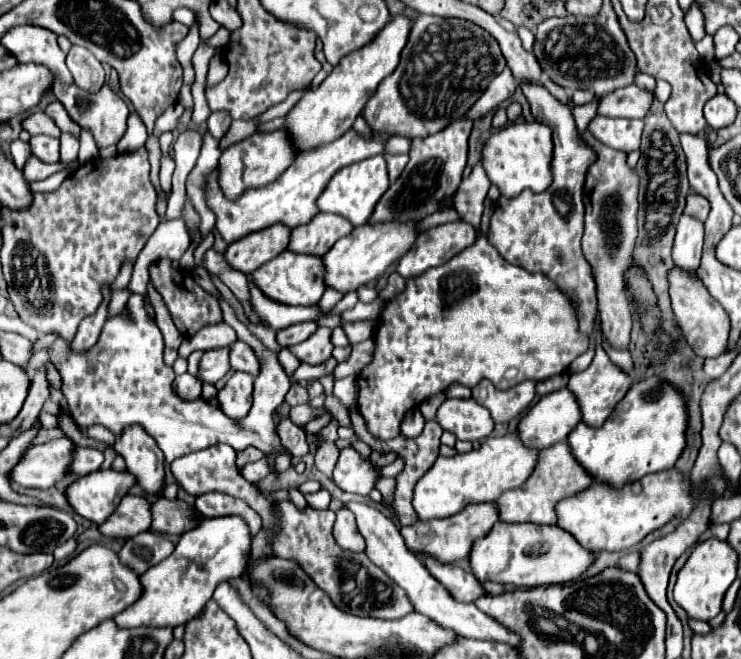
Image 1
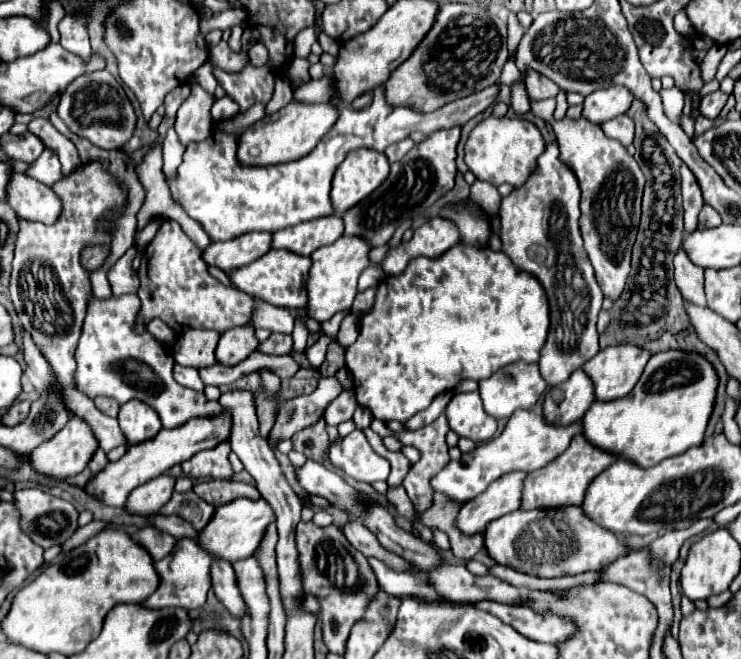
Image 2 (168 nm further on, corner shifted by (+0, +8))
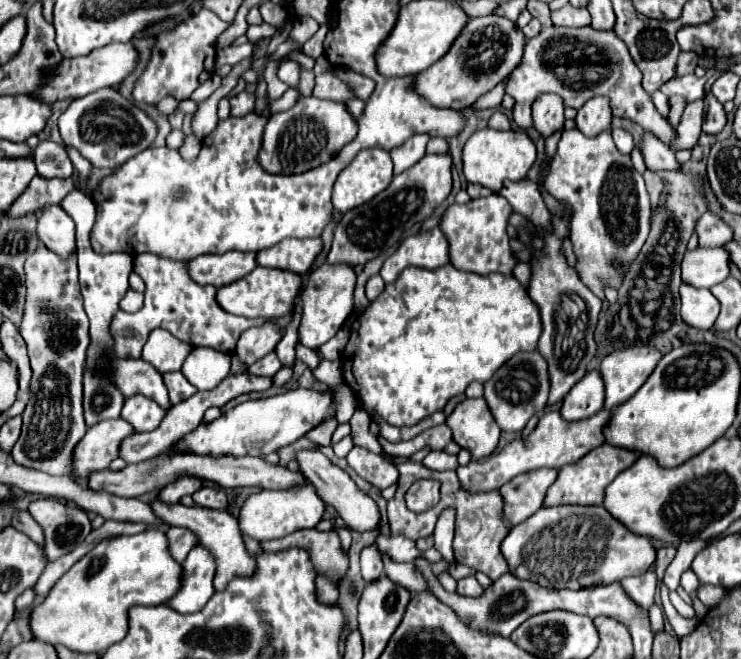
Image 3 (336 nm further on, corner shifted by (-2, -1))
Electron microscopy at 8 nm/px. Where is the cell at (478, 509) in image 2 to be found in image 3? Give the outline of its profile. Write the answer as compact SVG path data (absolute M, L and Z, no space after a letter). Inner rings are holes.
M540 468L518 474L500 488L504 498L504 514L512 526L528 520L536 510L542 508L546 490L554 484L556 478L558 470Z

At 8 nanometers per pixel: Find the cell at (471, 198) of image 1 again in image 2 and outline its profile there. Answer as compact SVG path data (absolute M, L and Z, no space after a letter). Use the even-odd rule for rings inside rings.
M458 243L458 245L454 245L452 249L448 249L444 255L440 255L436 259L418 257L418 259L410 261L410 265L406 267L406 271L402 275L386 277L378 285L376 303L374 303L372 311L362 317L362 321L360 321L360 335L358 335L356 343L346 349L346 365L348 365L348 371L352 373L352 379L354 379L354 393L356 393L358 403L362 407L368 407L372 411L374 419L404 423L414 413L426 409L438 393L454 389L454 385L460 383L462 379L480 381L482 377L490 377L498 369L502 369L506 365L512 365L516 361L538 363L540 349L542 349L542 345L546 343L546 337L548 337L548 329L550 329L550 307L548 307L548 301L546 301L546 291L544 291L542 283L538 283L538 279L532 273L526 273L526 271L514 267L510 257L506 257L500 251L492 251L488 245L476 247L476 245L462 245L462 243Z

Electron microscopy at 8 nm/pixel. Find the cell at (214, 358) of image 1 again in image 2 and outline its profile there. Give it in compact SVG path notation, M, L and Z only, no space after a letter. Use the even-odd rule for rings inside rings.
M234 327L220 337L214 355L222 365L236 365L238 361L246 359L252 351L256 351L256 347L258 341L254 337L252 327Z

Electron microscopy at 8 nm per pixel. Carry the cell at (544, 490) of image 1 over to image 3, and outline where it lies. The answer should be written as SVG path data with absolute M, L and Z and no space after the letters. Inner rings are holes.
M602 444L596 450L588 452L580 462L568 464L560 468L558 480L548 488L548 494L544 498L544 506L560 506L560 504L582 504L582 506L596 506L604 502L604 490L606 486L626 468L630 468L638 460L636 450L618 448L612 444Z

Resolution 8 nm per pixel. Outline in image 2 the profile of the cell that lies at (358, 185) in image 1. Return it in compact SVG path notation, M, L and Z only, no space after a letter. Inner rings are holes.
M358 149L354 153L348 153L344 163L338 165L332 179L330 201L334 211L342 215L352 209L374 189L378 189L388 173L390 163L384 153L372 149Z

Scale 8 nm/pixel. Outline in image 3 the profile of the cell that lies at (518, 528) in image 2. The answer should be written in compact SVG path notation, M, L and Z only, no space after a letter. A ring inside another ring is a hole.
M554 506L540 508L528 522L512 528L510 534L502 542L502 554L510 564L510 572L524 578L534 580L546 588L590 588L600 584L612 584L626 576L640 576L656 562L656 546L648 536L640 536L630 532L620 520L612 518L604 506ZM530 540L532 540L532 572L530 572Z

